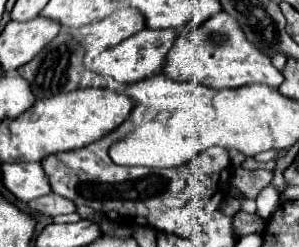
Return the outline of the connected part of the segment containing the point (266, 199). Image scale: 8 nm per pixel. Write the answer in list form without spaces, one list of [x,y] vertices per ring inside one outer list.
[[[269,185],[269,187],[265,187],[265,189],[259,193],[259,197],[257,197],[257,215],[261,215],[261,217],[267,221],[279,205],[281,205],[279,193]]]

